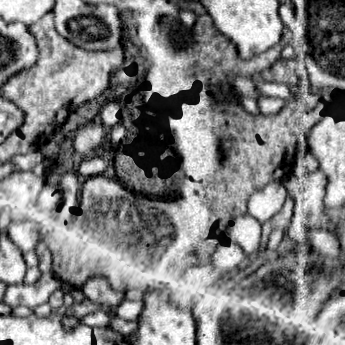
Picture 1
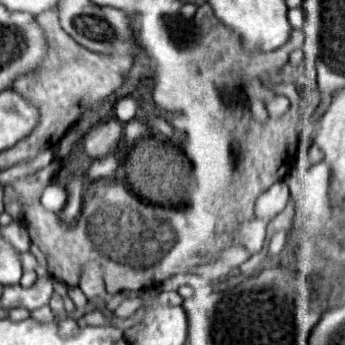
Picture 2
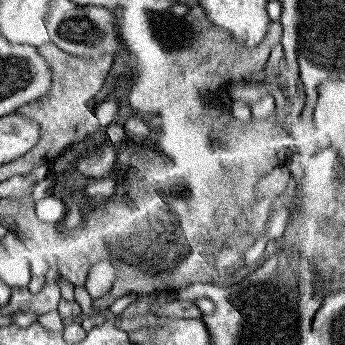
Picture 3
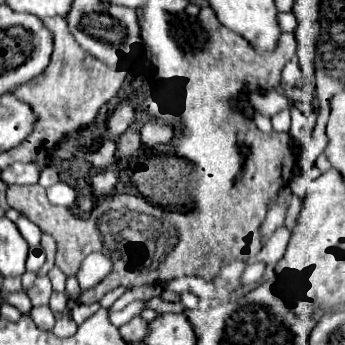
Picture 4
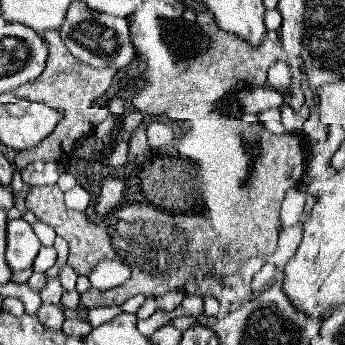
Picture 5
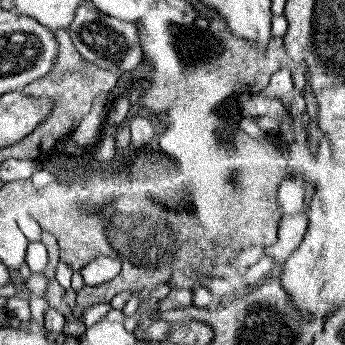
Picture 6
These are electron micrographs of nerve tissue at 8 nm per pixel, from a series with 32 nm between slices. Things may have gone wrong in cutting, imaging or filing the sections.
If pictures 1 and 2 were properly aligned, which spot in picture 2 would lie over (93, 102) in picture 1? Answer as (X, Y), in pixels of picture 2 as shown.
(106, 98)

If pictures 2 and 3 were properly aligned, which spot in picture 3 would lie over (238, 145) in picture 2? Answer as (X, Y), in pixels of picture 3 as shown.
(217, 141)

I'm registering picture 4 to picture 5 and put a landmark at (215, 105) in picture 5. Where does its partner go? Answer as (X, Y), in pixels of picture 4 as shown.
(231, 105)

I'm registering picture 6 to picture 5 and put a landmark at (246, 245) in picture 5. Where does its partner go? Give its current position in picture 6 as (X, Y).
(238, 238)

